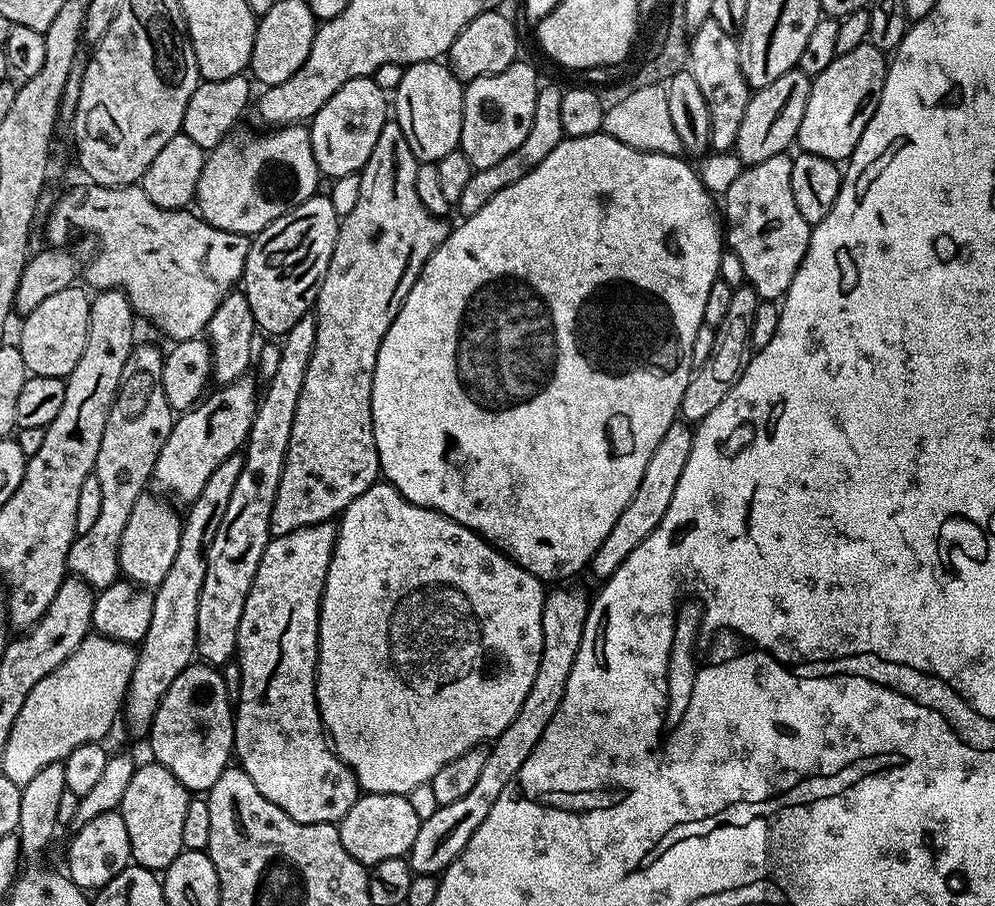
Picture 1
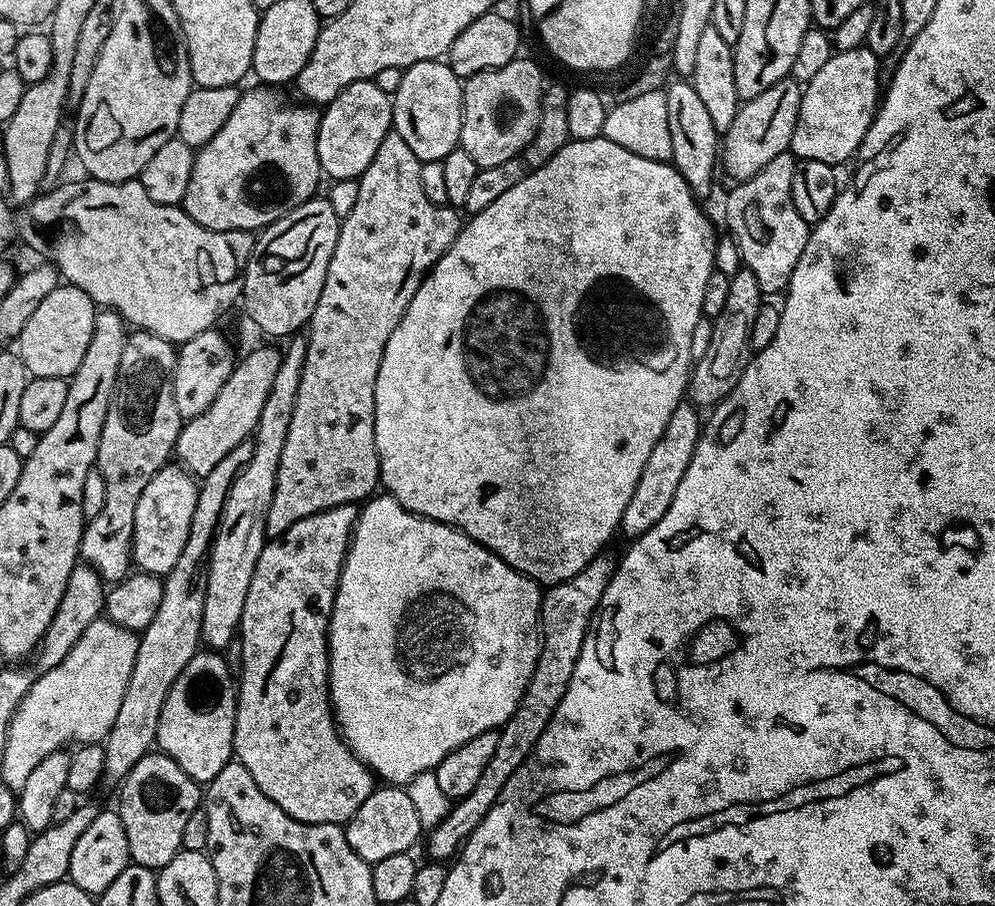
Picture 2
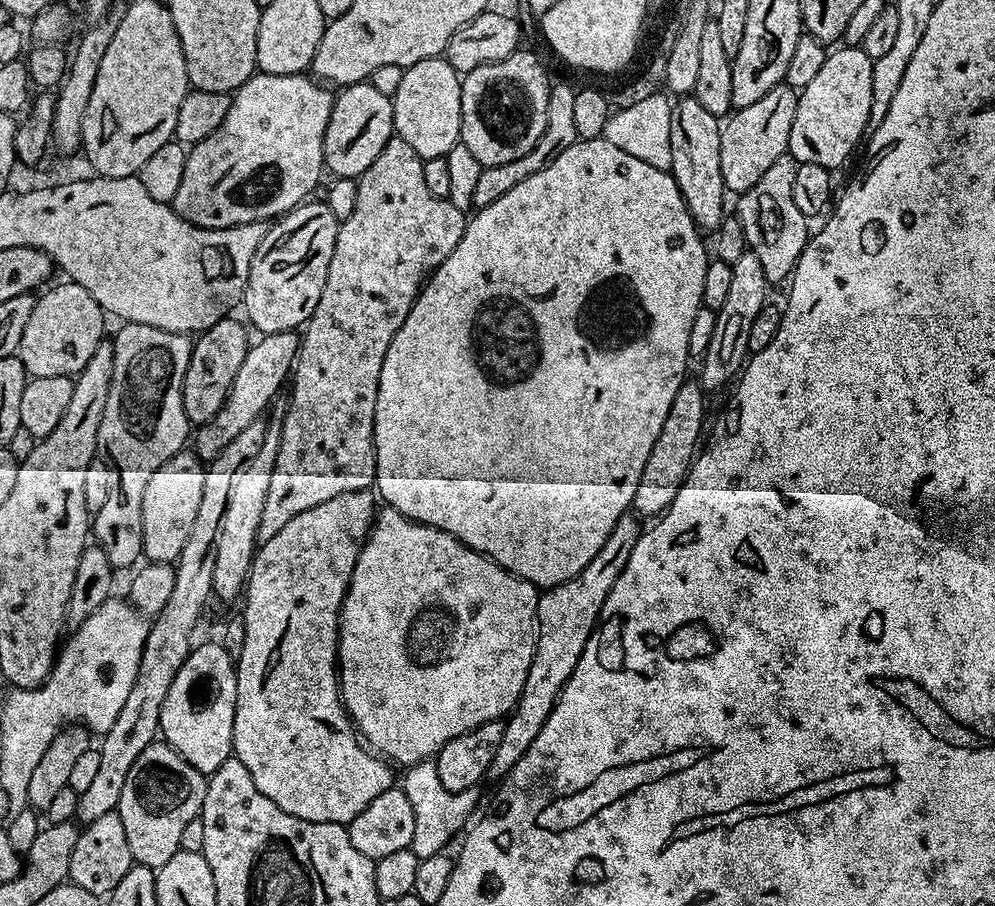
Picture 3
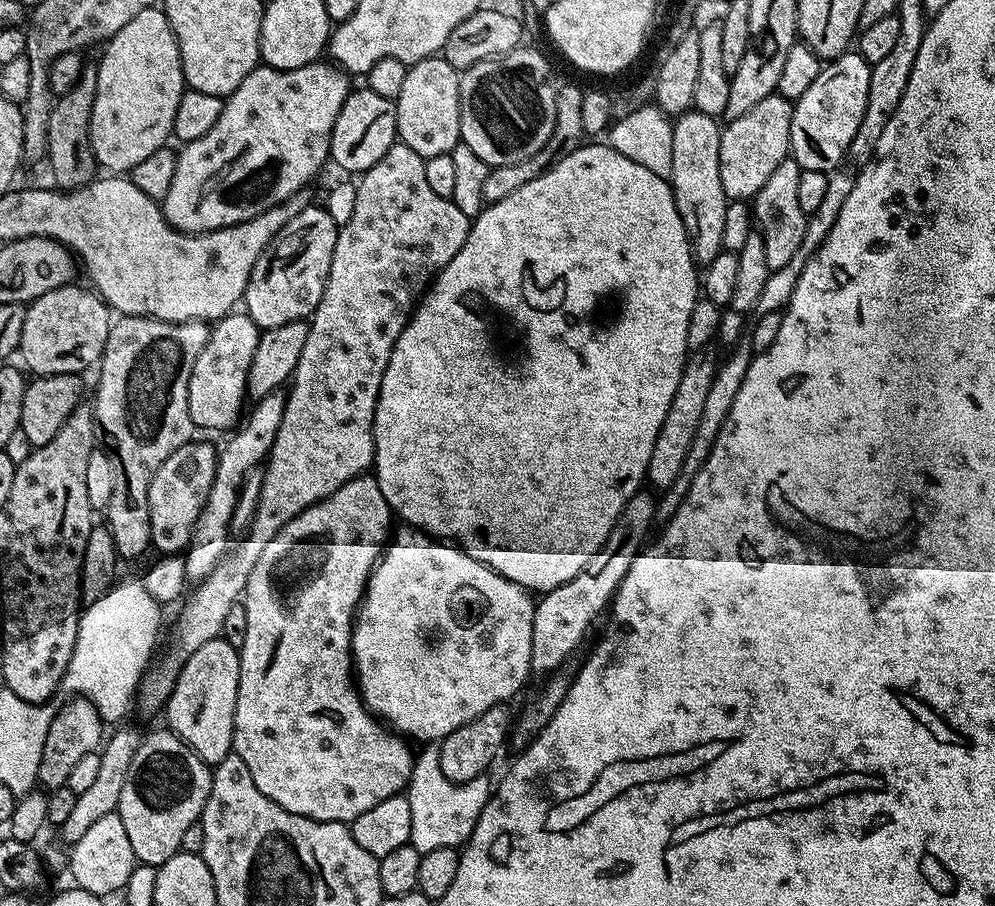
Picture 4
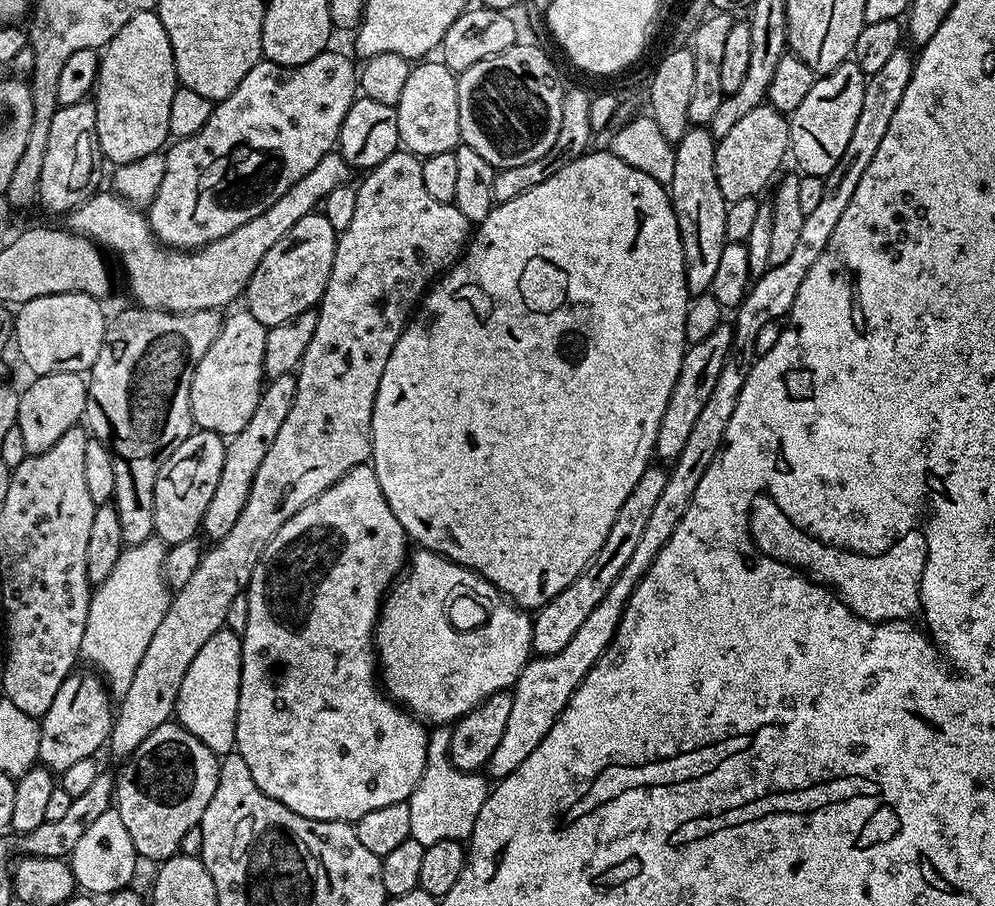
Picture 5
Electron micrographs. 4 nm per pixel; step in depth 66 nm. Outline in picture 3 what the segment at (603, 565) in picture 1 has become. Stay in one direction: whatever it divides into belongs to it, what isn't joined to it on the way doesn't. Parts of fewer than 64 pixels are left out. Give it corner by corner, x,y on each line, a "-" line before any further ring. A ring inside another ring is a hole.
686,382
678,390
678,394
674,394
674,402
670,402
670,414
666,414
666,422
662,422
662,430
654,441
654,450
650,450
646,466
642,466
638,490
634,490
632,508
641,517
656,518
664,513
672,505
682,482
688,477
688,471
692,469
693,460
697,459
706,432
704,399
706,393
696,382

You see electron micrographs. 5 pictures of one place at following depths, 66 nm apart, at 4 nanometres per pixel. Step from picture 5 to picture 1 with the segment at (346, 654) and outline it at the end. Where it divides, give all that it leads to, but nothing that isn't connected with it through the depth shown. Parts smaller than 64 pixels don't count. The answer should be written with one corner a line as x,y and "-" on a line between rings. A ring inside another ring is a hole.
325,522
269,539
262,562
258,562
250,594
246,594
236,643
241,666
241,698
234,705
235,759
267,800
303,824
336,824
362,794
354,774
332,750
316,701
320,599
336,545
336,530
335,523

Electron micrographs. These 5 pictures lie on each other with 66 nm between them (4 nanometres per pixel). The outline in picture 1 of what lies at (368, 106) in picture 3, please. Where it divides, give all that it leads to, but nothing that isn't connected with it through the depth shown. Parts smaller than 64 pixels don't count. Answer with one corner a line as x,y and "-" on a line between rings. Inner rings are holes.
370,76
354,78
318,110
318,114
310,121
312,145
314,146
314,162
320,167
321,173
332,177
355,176
363,169
364,163
370,158
374,146
378,142
378,134
382,134
382,126
390,118
390,100
386,97
385,89
376,85
375,79

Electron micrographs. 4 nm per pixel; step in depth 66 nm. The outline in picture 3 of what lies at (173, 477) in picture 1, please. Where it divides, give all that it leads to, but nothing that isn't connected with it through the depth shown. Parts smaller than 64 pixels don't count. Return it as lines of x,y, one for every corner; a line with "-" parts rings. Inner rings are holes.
299,331
269,332
259,337
260,341
249,347
246,358
242,360
242,366
238,366
238,374
230,386
228,396
223,406
214,414
214,418
206,424
201,424
194,432
194,451
201,460
210,462
226,447
250,422
261,419
269,411
270,405
277,399
280,387
289,383
294,371
296,356
300,352
302,339

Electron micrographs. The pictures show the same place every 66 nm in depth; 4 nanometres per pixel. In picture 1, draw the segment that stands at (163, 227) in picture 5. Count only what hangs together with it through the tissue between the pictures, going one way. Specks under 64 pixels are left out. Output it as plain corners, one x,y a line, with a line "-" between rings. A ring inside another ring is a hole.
286,124
265,132
268,133
260,137
226,139
205,155
202,174
196,187
194,208
200,219
205,220
210,226
251,238
266,226
270,226
270,222
282,218
282,214
286,214
291,208
298,207
315,195
321,171
314,162
311,131
304,124

